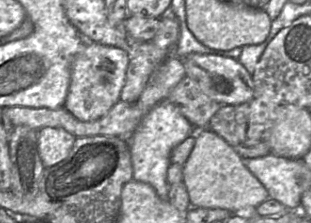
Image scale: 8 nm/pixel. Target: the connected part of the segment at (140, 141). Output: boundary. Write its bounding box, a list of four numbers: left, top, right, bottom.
[128,100,203,200]

